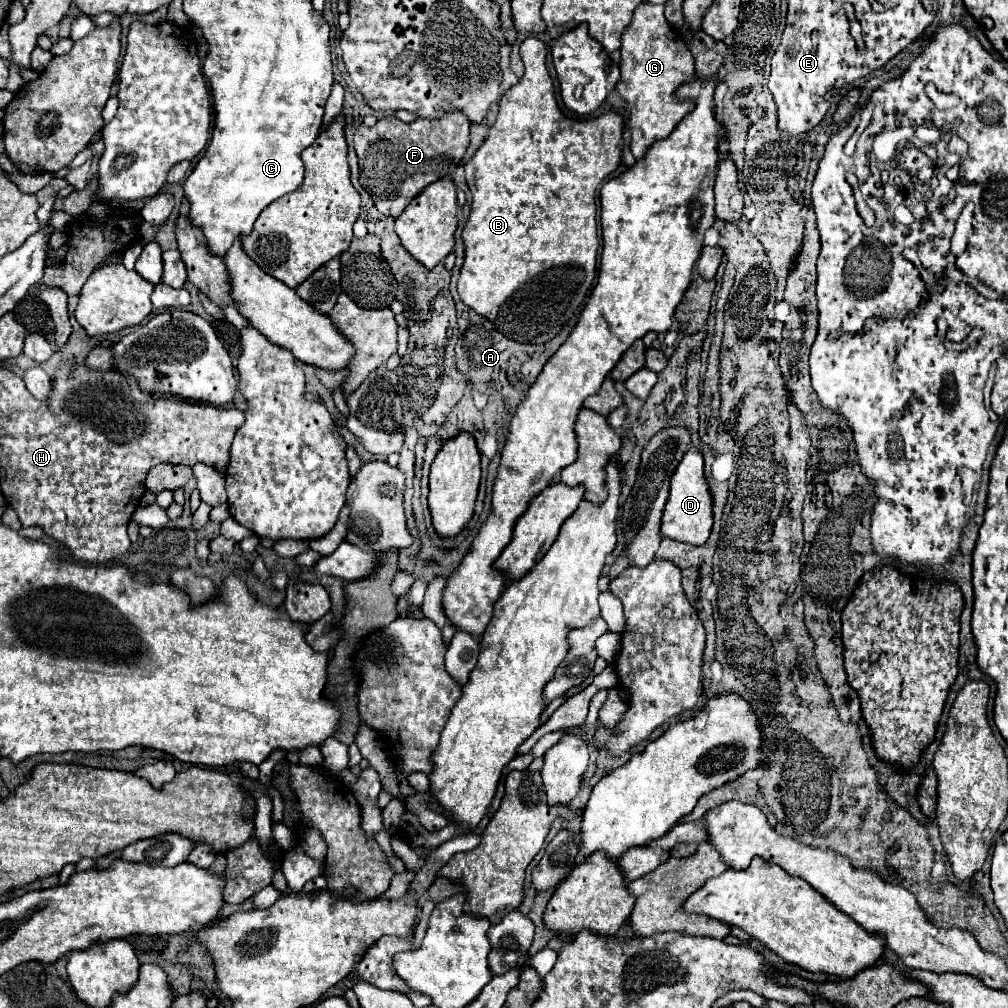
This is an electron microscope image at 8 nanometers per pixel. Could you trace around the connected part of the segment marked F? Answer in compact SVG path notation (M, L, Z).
M460 112L436 120L418 118L412 124L404 124L396 116L380 118L372 128L360 124L354 134L354 148L360 160L360 184L370 192L382 214L396 218L428 184L456 170L468 148L468 130L470 122Z

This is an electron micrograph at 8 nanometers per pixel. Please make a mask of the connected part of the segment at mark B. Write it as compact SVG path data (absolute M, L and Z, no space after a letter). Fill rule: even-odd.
M528 36L520 44L520 54L526 74L502 96L496 124L464 166L472 192L472 212L462 232L466 260L458 280L458 294L466 306L494 322L504 336L524 344L544 344L578 316L584 298L590 296L600 246L596 234L596 188L622 160L624 120L614 110L588 120L566 118L558 108L554 82L546 68L546 44L536 36Z

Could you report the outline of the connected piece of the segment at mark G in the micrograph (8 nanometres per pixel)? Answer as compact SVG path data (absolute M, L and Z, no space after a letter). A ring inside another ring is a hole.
M642 2L632 16L632 22L628 24L628 28L622 32L622 48L620 48L620 80L616 84L618 94L628 102L630 106L630 150L634 154L636 160L640 160L642 156L646 156L648 148L656 142L666 138L672 128L676 128L676 124L692 110L690 102L678 102L674 92L678 86L682 86L682 82L690 80L694 74L694 56L690 54L690 50L686 48L684 40L680 38L680 34L676 34L666 18L664 18L664 6L662 4L648 4Z

